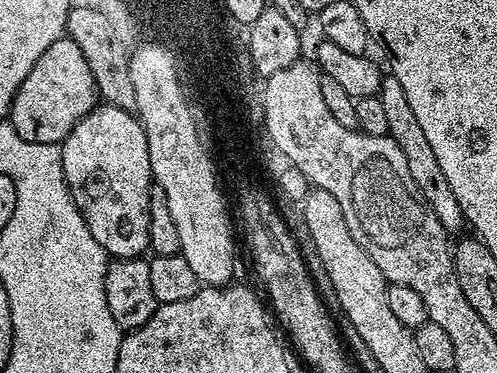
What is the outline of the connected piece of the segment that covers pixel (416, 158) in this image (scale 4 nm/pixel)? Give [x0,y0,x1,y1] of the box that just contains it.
[376,76,467,235]

